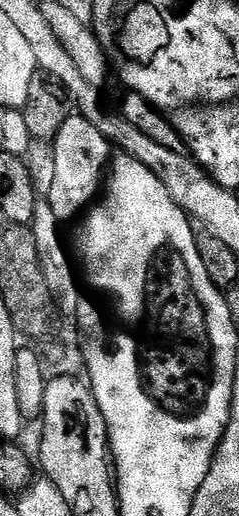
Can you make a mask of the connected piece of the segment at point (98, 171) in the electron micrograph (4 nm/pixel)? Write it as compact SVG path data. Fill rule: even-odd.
M73 113L59 129L51 141L53 147L53 184L49 187L49 203L52 214L58 220L66 221L80 207L85 207L93 199L93 194L101 187L101 174L105 171L107 159L102 147L97 143L89 122L82 115Z

